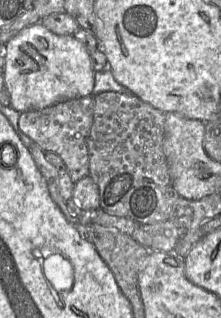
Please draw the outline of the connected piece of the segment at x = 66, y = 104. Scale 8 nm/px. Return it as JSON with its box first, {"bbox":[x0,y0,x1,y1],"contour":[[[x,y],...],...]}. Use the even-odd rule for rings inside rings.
{"bbox":[20,96,94,182],"contour":[[[94,96],[69,99],[41,110],[20,113],[20,130],[44,152],[54,152],[63,160],[72,182],[89,175],[88,137],[93,123]]]}

